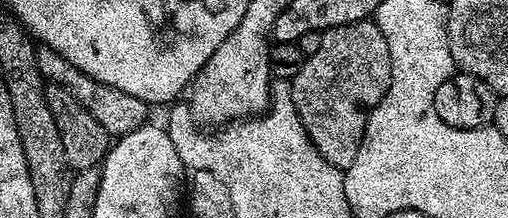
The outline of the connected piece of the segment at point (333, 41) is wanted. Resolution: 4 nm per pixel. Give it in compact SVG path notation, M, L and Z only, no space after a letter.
M374 20L329 28L323 31L321 48L304 57L302 68L290 83L291 99L307 139L329 164L346 171L363 143L367 117L391 83L389 44Z

